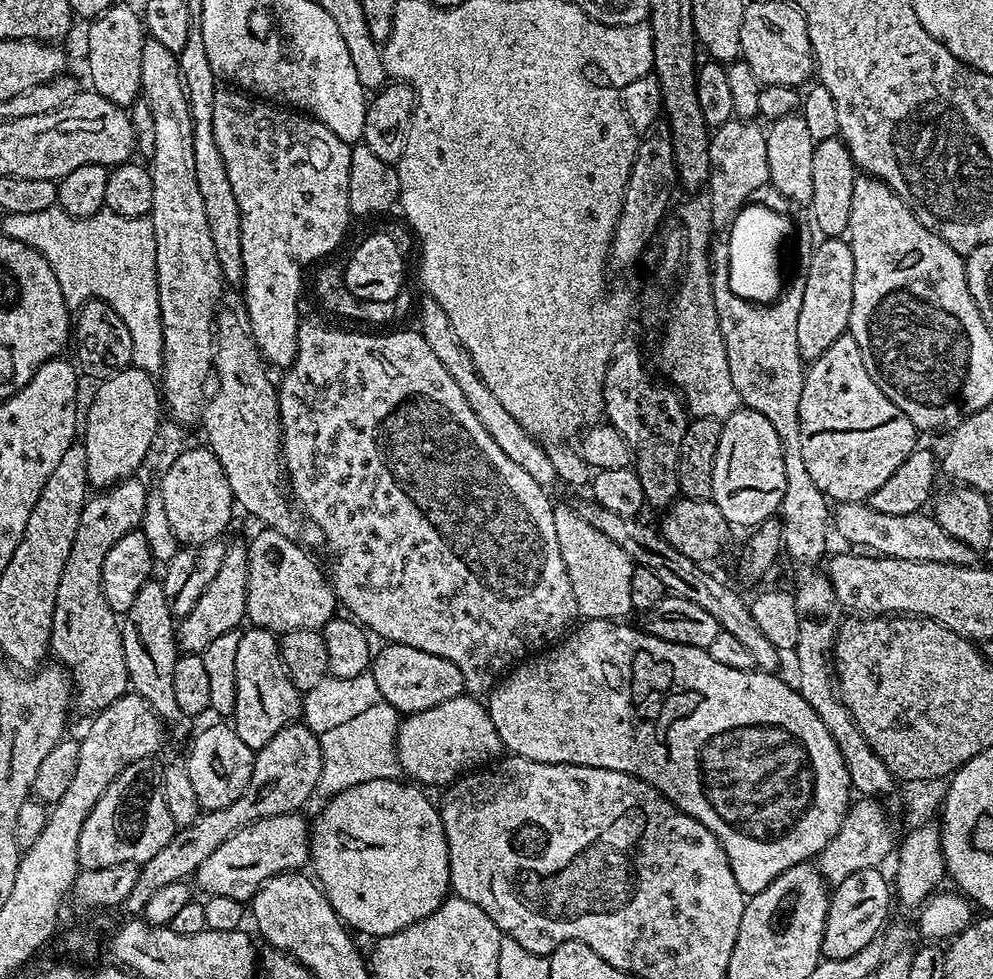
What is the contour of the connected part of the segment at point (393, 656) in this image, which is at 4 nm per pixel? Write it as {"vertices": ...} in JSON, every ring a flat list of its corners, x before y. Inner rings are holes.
{"vertices":[[391,642,383,645,384,649,377,651,372,657,371,674,374,682,378,682,380,698,385,700,390,706,394,706,397,712,407,714,409,712,421,712,430,710,430,706,438,706,455,696,465,695,464,679,462,670,454,666,446,658,438,658,438,654,426,654,426,650,414,650,414,646,405,644,394,644]]}

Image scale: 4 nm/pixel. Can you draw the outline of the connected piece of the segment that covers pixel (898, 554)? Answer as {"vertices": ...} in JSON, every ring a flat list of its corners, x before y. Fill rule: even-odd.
{"vertices":[[837,503,834,508,834,532,844,540,849,540,849,545,855,546,860,550,871,550,873,553,899,560,909,560,910,562,942,562,943,564,962,564,972,566,977,563,977,549,966,546,966,542,958,542,942,526,938,526,935,515,921,510,914,514,882,514,874,510,868,503,841,504]]}

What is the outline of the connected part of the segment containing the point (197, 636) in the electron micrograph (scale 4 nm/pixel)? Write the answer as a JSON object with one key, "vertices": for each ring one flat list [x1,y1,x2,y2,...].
{"vertices":[[248,544,227,545,225,560,214,580,202,591,193,609,179,617,176,624,176,642,184,654,203,654,214,638,237,631,246,620,246,582,248,581]]}

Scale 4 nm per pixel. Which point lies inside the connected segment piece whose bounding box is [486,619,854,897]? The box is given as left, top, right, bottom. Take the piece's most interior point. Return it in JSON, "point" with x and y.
{"point":[744,755]}

